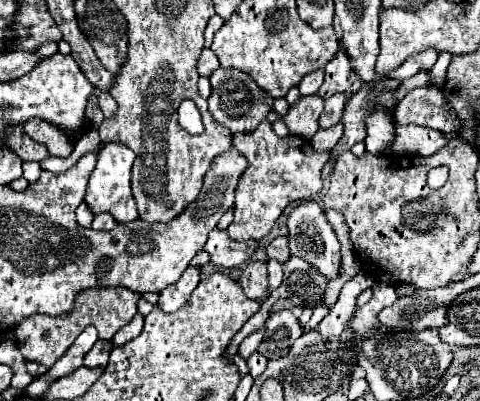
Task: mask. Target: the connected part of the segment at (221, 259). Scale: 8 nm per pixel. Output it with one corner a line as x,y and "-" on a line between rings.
214,229
210,231
208,235
208,241
204,245
204,251
210,255
210,261
218,267
226,267
226,269
232,269
232,267
238,267
242,265
244,261
248,261
248,247
256,247
258,243
254,241
246,241
246,243
238,243
238,241
232,241
228,237
226,231
220,231
220,229

